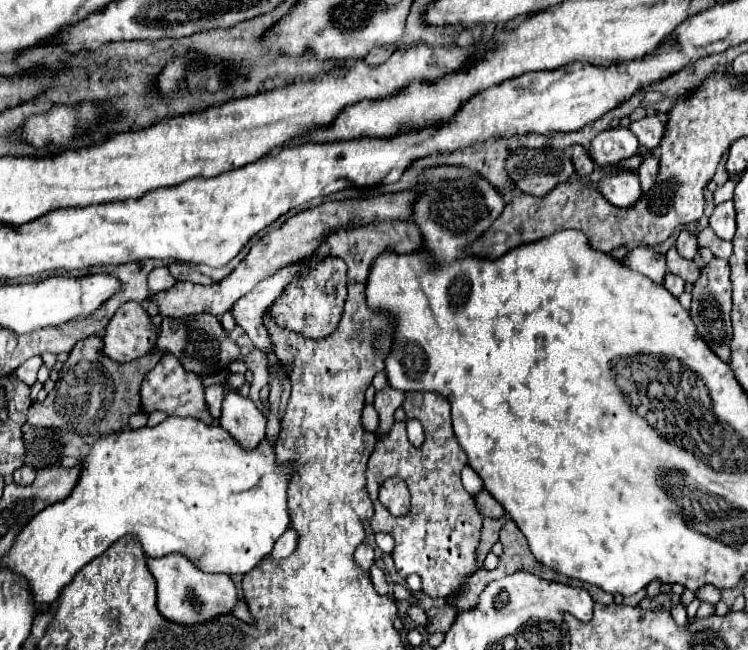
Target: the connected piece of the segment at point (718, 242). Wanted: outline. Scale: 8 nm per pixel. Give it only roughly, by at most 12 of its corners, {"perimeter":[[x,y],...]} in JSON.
{"perimeter":[[700,233],[698,245],[708,247],[714,257],[730,259],[732,241],[716,233]]}

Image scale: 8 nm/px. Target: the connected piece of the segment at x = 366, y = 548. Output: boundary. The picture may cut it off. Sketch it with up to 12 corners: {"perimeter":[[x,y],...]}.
{"perimeter":[[366,543],[356,549],[356,561],[370,569],[374,549]]}

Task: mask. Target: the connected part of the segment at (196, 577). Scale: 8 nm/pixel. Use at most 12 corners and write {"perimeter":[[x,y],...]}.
{"perimeter":[[180,553],[148,559],[158,611],[202,625],[234,611],[228,575],[202,573]]}

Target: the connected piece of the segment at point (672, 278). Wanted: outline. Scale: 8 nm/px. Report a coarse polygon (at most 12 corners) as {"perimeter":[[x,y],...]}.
{"perimeter":[[674,273],[664,275],[662,283],[674,297],[684,293],[684,281]]}

